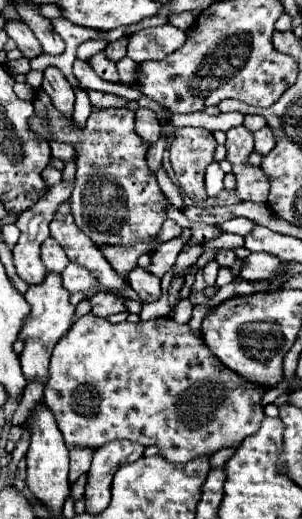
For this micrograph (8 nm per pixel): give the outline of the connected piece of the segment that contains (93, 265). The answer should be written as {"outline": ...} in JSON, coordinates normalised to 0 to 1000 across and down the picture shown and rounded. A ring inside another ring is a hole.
{"outline":[[[212,389],[192,401],[192,408],[172,424],[172,435],[166,435],[166,451],[212,478],[232,505],[258,505],[258,509],[285,513],[325,536],[325,543],[344,555],[358,555],[358,559],[430,555],[424,539],[404,536],[364,513],[364,505],[338,493],[325,474],[245,432],[245,420],[238,420],[238,408],[232,408],[232,389]]]}

